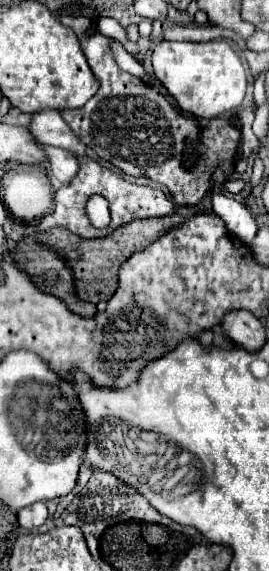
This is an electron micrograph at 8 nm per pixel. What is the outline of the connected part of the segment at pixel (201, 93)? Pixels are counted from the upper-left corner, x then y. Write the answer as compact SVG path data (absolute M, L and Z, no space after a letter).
M162 41L152 49L156 79L178 101L180 109L202 119L214 119L238 107L246 95L246 69L242 59L226 41L206 43L172 43Z

